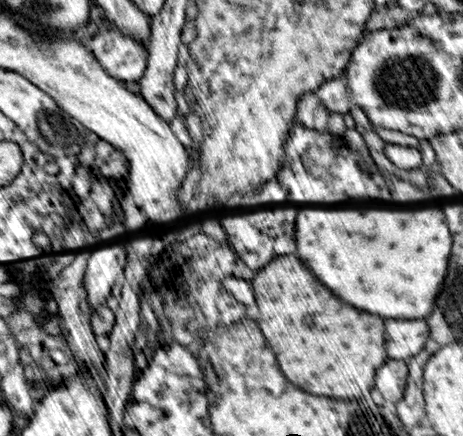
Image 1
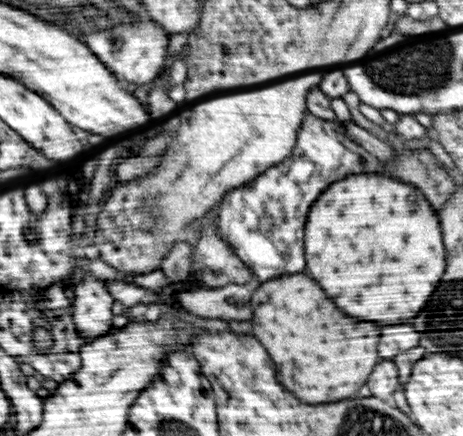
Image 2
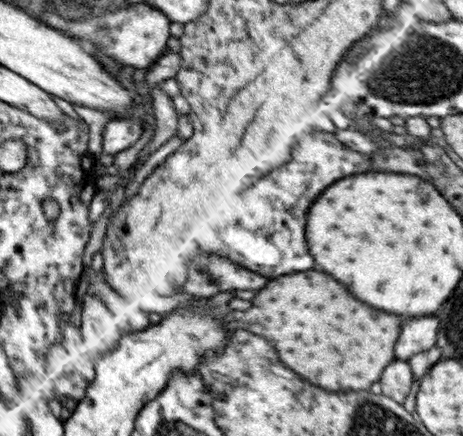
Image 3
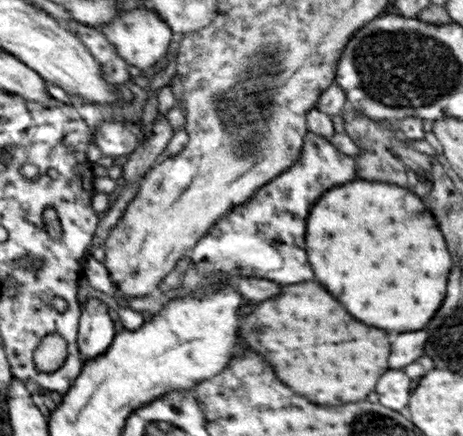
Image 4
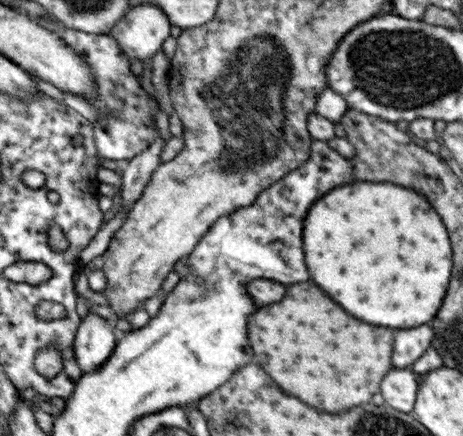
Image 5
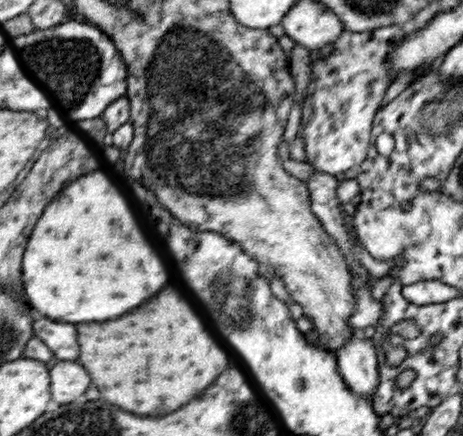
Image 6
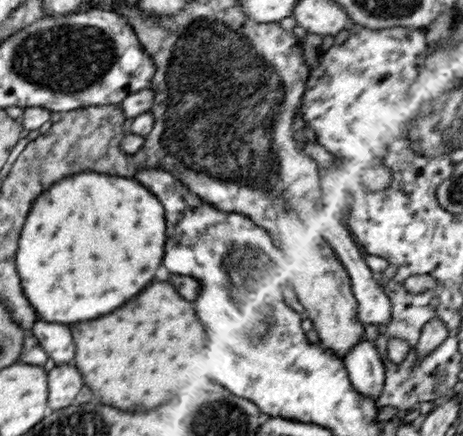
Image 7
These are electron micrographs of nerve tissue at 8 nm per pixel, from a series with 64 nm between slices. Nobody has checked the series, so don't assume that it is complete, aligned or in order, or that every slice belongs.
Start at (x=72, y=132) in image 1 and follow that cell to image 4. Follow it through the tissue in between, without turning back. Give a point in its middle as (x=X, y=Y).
(x=3, y=72)

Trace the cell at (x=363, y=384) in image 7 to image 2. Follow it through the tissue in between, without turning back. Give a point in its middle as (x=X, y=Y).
(x=91, y=309)

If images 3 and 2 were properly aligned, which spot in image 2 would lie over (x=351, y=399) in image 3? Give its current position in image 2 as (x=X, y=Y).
(x=340, y=409)

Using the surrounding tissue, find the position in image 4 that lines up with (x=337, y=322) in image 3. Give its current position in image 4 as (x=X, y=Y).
(x=332, y=336)

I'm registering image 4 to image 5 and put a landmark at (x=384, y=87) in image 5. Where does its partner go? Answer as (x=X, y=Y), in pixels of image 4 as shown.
(x=382, y=86)

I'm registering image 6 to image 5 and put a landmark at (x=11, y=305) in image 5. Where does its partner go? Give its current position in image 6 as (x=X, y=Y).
(x=446, y=323)

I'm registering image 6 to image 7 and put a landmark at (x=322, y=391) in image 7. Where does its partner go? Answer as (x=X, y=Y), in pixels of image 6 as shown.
(x=316, y=404)

